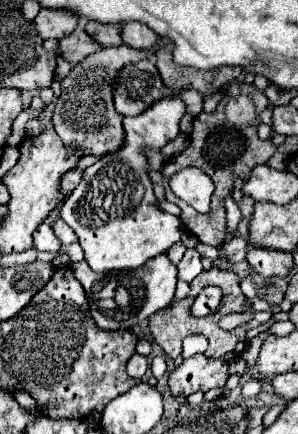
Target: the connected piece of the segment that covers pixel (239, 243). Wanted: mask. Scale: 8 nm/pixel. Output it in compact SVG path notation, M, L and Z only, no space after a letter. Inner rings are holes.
M234 237L228 245L220 247L220 253L224 253L232 263L240 263L246 259L246 239Z

